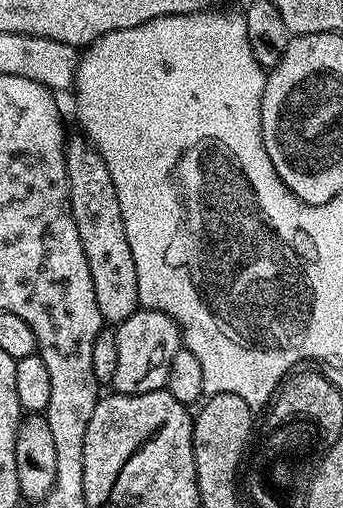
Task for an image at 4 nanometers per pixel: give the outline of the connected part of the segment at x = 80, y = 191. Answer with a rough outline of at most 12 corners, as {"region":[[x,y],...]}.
{"region":[[66,141],[69,208],[106,323],[139,308],[115,184]]}

